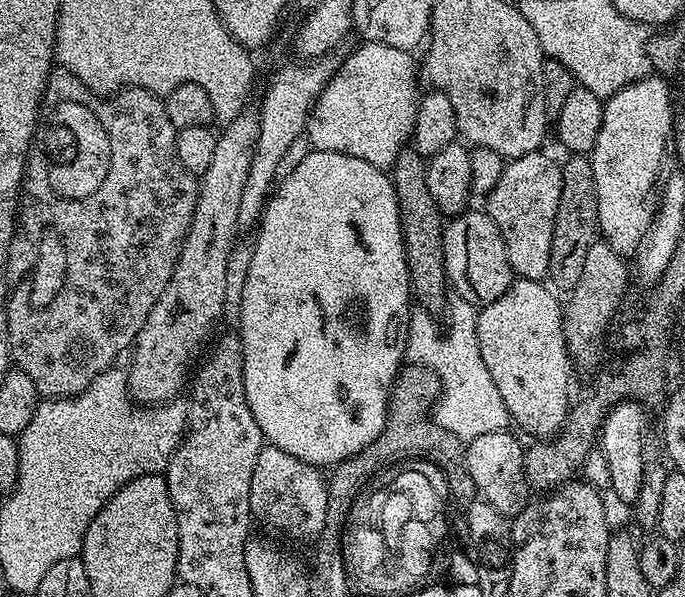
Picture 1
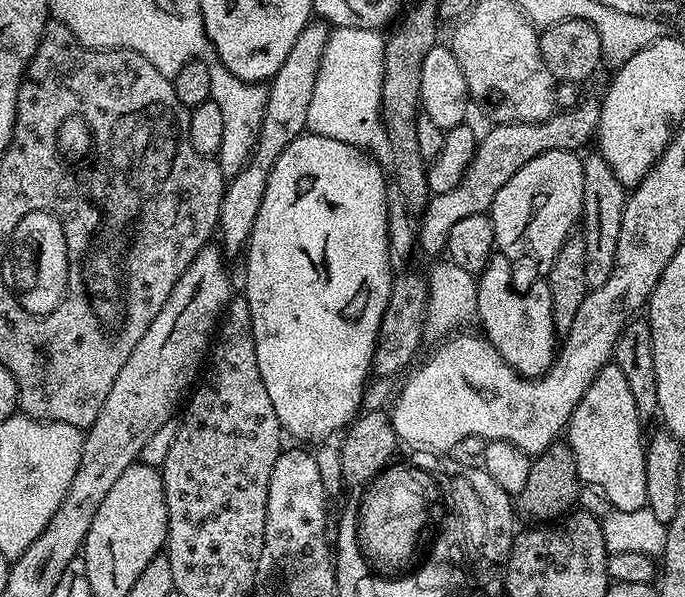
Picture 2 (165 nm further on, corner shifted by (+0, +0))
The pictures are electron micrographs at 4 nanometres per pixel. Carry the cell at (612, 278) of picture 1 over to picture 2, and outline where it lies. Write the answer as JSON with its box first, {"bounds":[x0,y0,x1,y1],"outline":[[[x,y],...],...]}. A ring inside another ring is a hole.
{"bounds":[582,154,626,289],"outline":[[[599,154],[585,155],[583,161],[582,235],[586,242],[586,282],[589,289],[593,289],[602,286],[602,282],[610,278],[610,270],[614,270],[616,265],[618,230],[622,226],[626,189],[618,182],[618,178],[614,178],[614,170],[610,170]]]}

